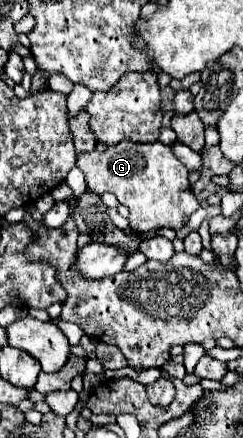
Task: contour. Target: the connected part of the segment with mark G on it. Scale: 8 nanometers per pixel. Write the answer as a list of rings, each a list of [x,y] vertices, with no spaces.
[[[122,140],[116,146],[108,146],[104,152],[92,150],[92,152],[86,152],[86,154],[78,154],[76,166],[84,172],[86,184],[92,192],[112,192],[118,198],[118,202],[130,210],[130,220],[128,222],[130,222],[132,232],[136,232],[136,234],[150,232],[150,230],[162,228],[162,226],[178,232],[184,226],[184,218],[190,216],[200,206],[196,196],[192,194],[186,166],[174,156],[172,146],[166,146],[162,142],[138,144],[138,142]]]

